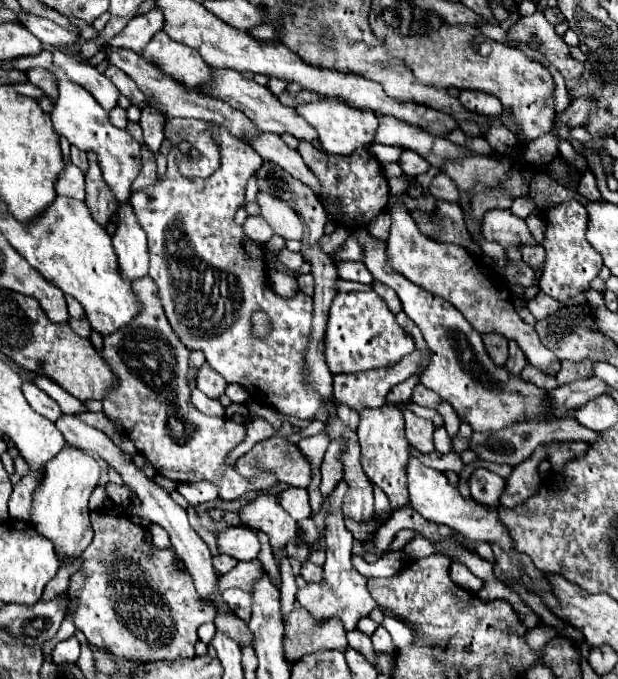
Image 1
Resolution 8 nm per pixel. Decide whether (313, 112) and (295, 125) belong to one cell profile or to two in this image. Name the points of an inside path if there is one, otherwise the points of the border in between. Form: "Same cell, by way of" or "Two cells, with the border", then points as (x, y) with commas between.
Two cells, with the border (295, 108), (316, 129), (317, 138), (324, 146), (325, 152)

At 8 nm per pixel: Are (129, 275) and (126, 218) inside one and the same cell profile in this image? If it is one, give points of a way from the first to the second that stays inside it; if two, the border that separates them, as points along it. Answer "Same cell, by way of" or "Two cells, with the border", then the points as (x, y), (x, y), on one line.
Same cell, by way of (131, 234)

